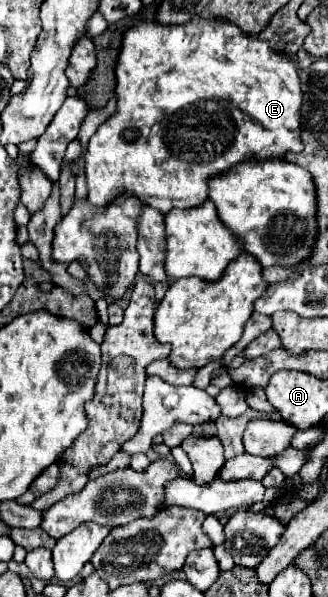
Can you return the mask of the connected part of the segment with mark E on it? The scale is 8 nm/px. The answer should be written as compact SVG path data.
M193 18L185 24L161 24L161 22L149 22L141 20L135 26L127 28L123 32L117 66L115 66L115 96L117 96L117 110L111 118L107 118L97 132L91 136L89 146L85 150L85 162L87 162L87 198L93 206L107 206L121 192L131 192L139 200L147 202L149 206L161 210L167 214L171 208L191 208L201 204L207 198L207 180L227 172L231 166L247 160L247 158L283 158L287 152L301 152L303 144L299 140L299 108L303 102L301 92L301 80L297 74L297 66L293 60L289 60L281 50L277 50L271 42L259 40L257 36L249 36L243 30L239 30L233 22L227 22L223 18L211 20L211 18Z

